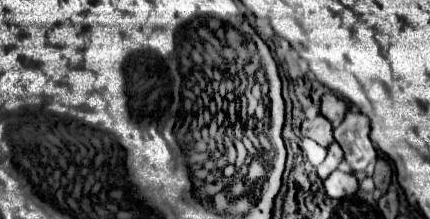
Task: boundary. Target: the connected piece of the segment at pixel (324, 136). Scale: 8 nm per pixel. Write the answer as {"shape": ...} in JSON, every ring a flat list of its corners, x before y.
{"shape":[[318,116,314,122,304,122,302,124,302,132,310,138,314,138,320,146,328,148,332,144,332,126,324,116]]}

